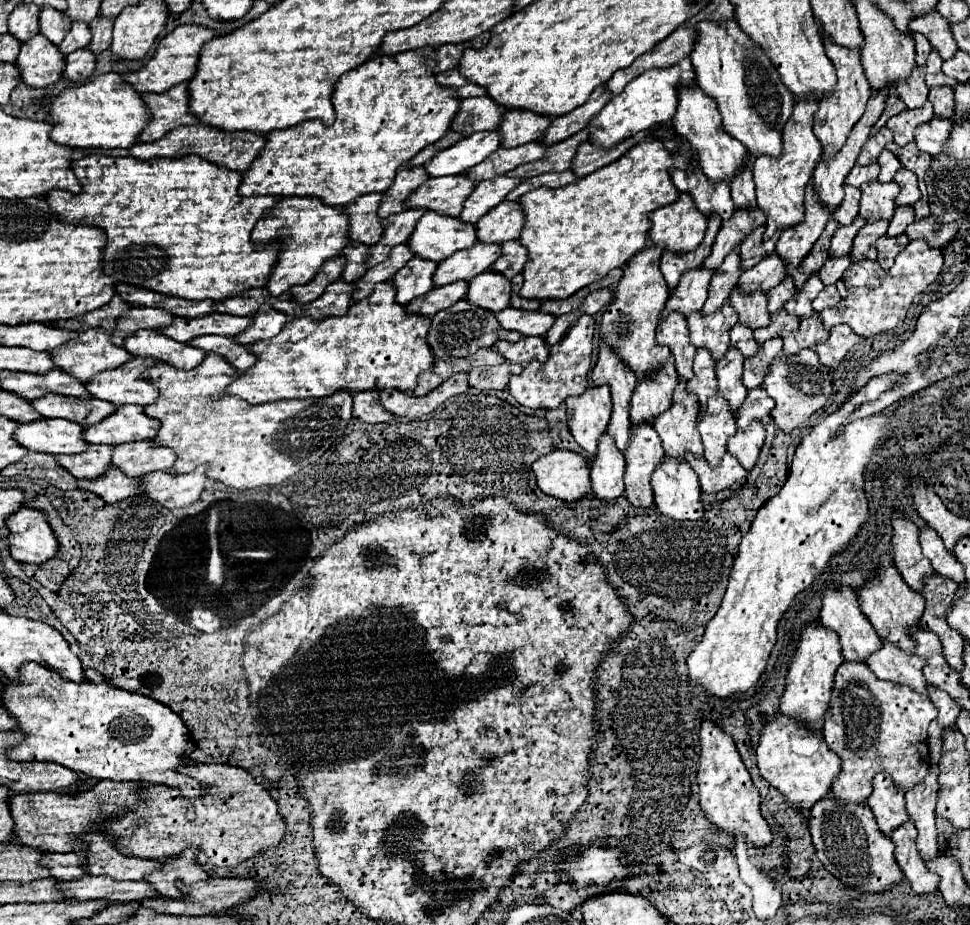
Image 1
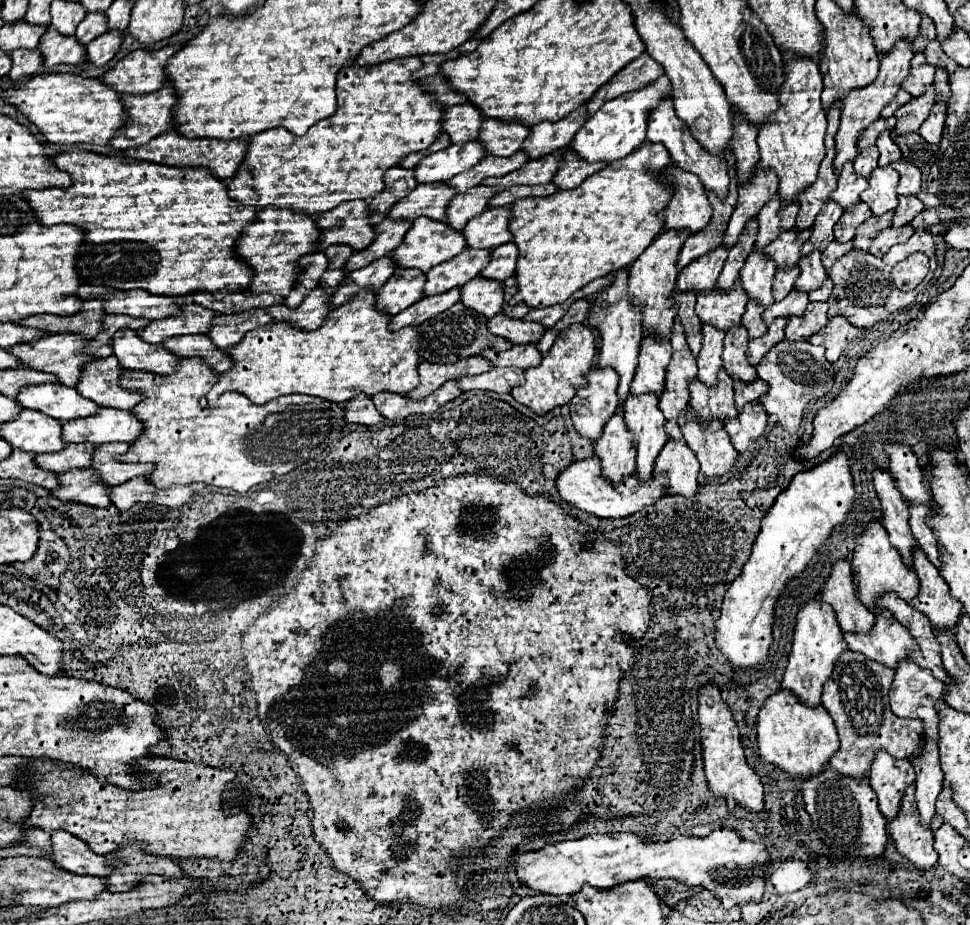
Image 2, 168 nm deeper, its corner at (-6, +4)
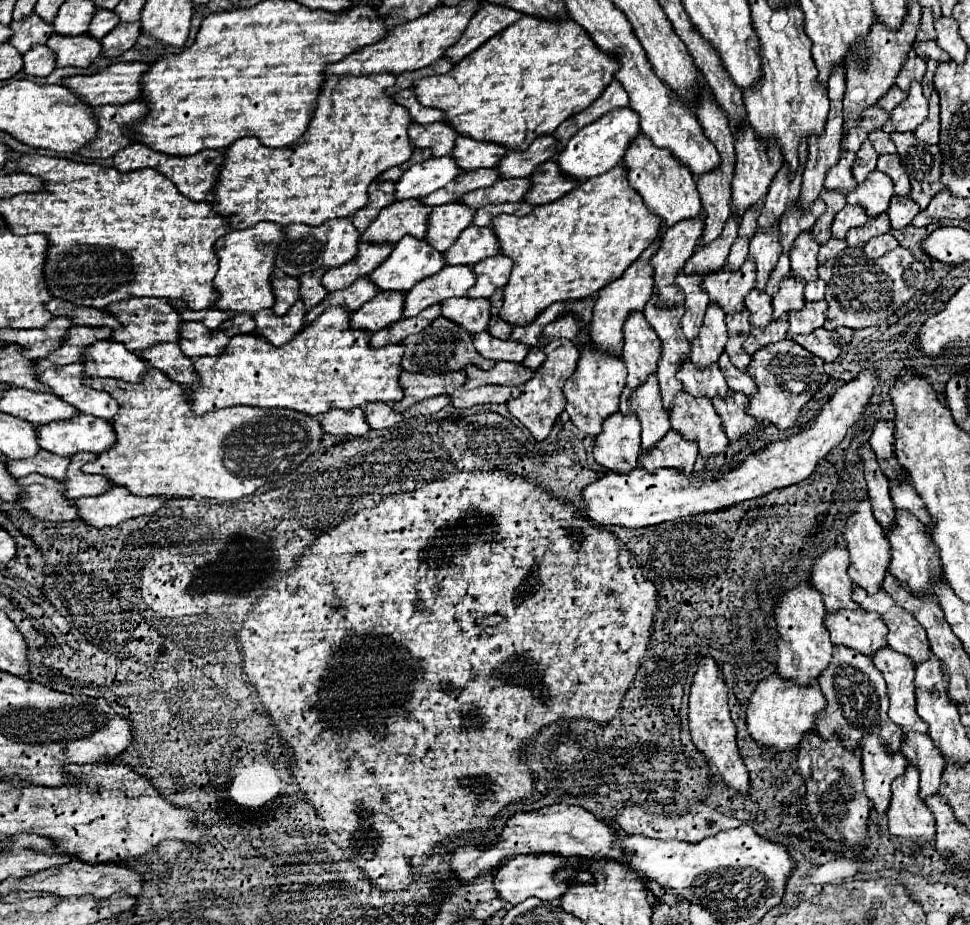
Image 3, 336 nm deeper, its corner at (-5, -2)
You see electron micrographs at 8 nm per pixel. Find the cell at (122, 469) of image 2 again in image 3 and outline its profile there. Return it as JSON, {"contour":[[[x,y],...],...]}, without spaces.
{"contour":[[[78,453],[70,457],[70,467],[66,469],[66,479],[62,481],[62,485],[66,487],[64,495],[68,499],[80,499],[80,497],[88,497],[88,495],[100,495],[104,491],[108,491],[112,485],[108,483],[108,479],[104,479],[102,475],[86,475],[82,473],[82,465],[92,461],[96,455],[92,453]]]}

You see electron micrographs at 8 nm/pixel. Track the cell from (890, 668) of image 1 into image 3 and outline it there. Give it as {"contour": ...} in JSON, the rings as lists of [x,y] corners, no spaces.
{"contour":[[[862,609],[858,611],[836,611],[828,613],[824,625],[830,633],[834,645],[844,645],[860,651],[862,655],[872,655],[874,651],[886,647],[886,631],[884,621]]]}

